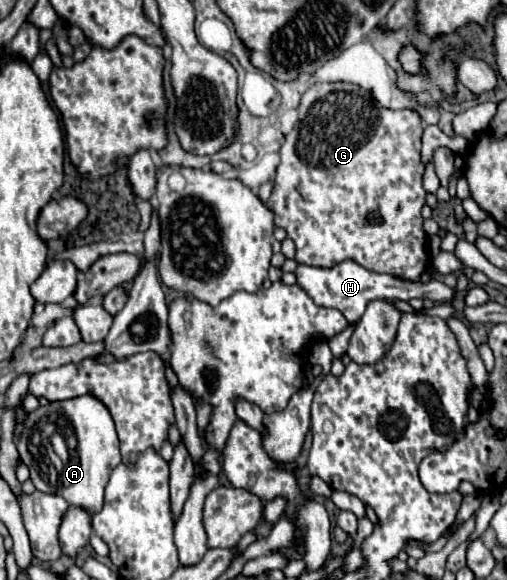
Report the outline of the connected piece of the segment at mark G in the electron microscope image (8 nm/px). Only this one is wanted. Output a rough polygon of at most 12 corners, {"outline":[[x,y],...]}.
{"outline":[[313,84],[267,206],[299,264],[417,282],[421,134]]}

